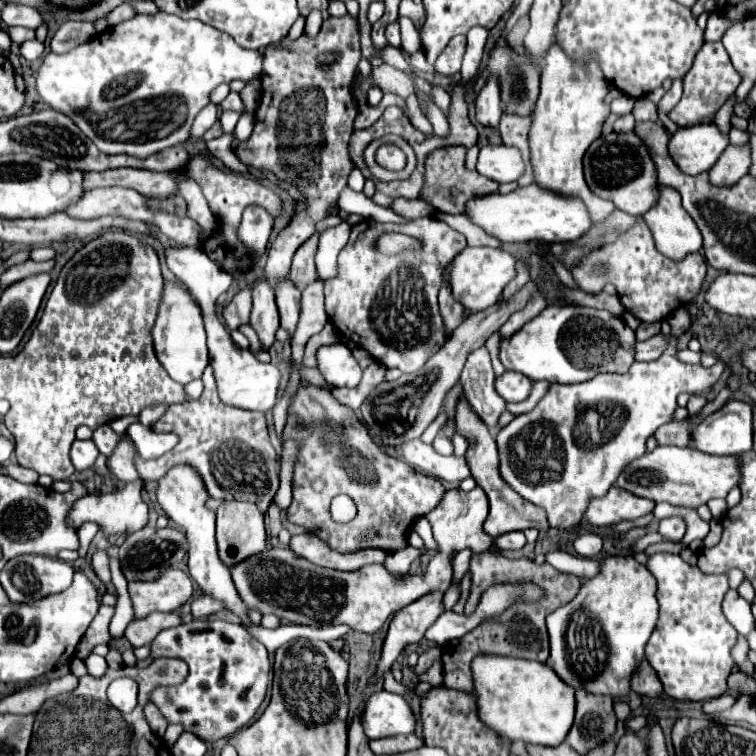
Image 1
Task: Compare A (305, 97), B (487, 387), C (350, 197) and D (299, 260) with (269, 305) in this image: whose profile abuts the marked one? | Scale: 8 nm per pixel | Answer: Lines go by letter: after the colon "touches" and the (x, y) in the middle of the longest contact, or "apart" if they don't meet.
A: touches (268, 284)
B: apart
C: apart
D: apart

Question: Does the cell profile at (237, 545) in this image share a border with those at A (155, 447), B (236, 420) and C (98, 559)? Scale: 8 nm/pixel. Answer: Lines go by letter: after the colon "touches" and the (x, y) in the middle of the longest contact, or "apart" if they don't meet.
A: apart
B: touches (247, 501)
C: apart

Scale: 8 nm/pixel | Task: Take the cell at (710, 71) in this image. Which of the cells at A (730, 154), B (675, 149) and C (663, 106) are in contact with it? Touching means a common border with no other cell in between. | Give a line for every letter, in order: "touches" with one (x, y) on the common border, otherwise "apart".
A: apart
B: touches (694, 123)
C: touches (675, 105)

